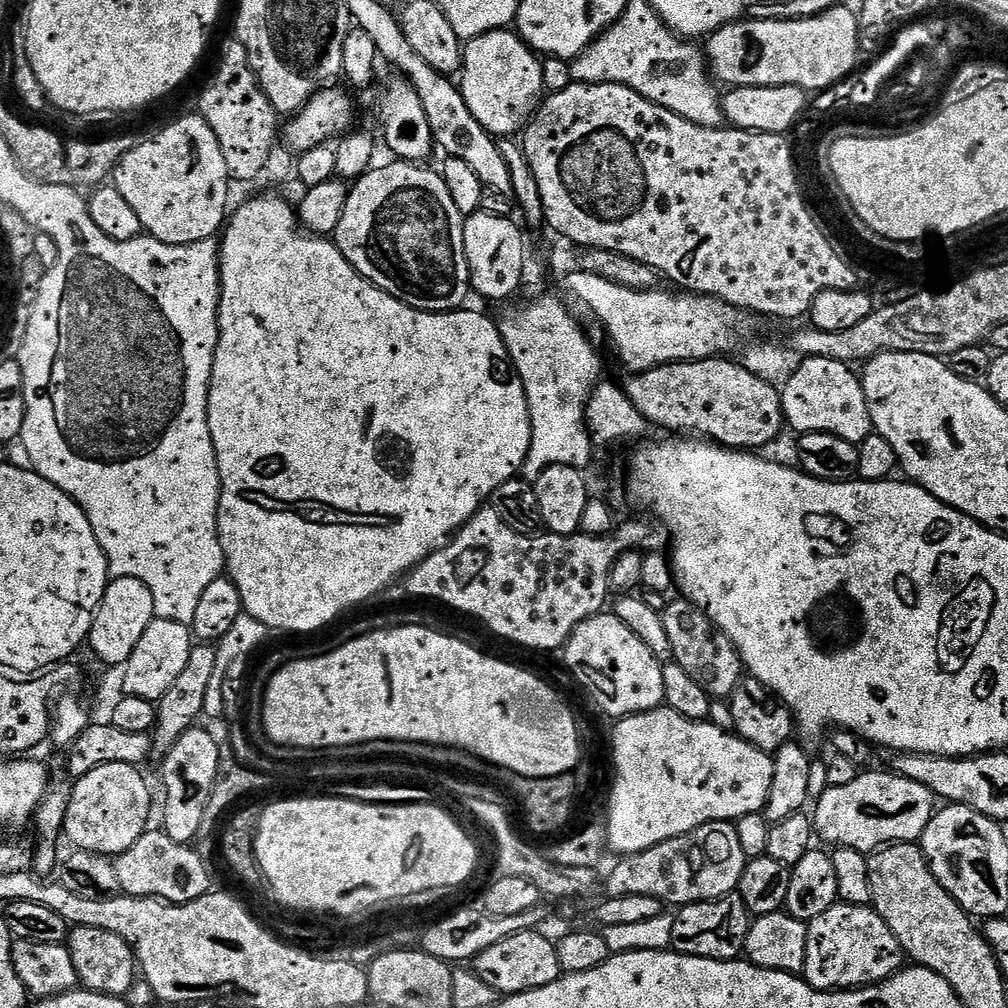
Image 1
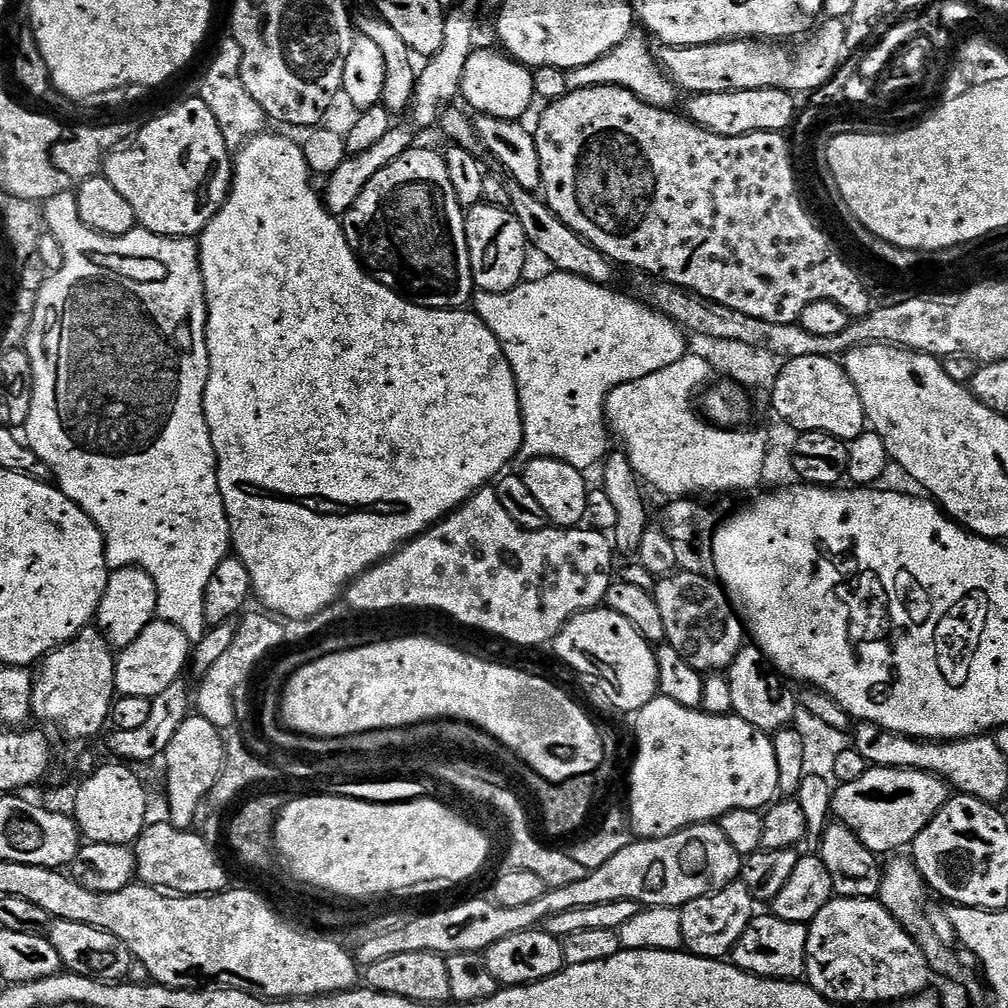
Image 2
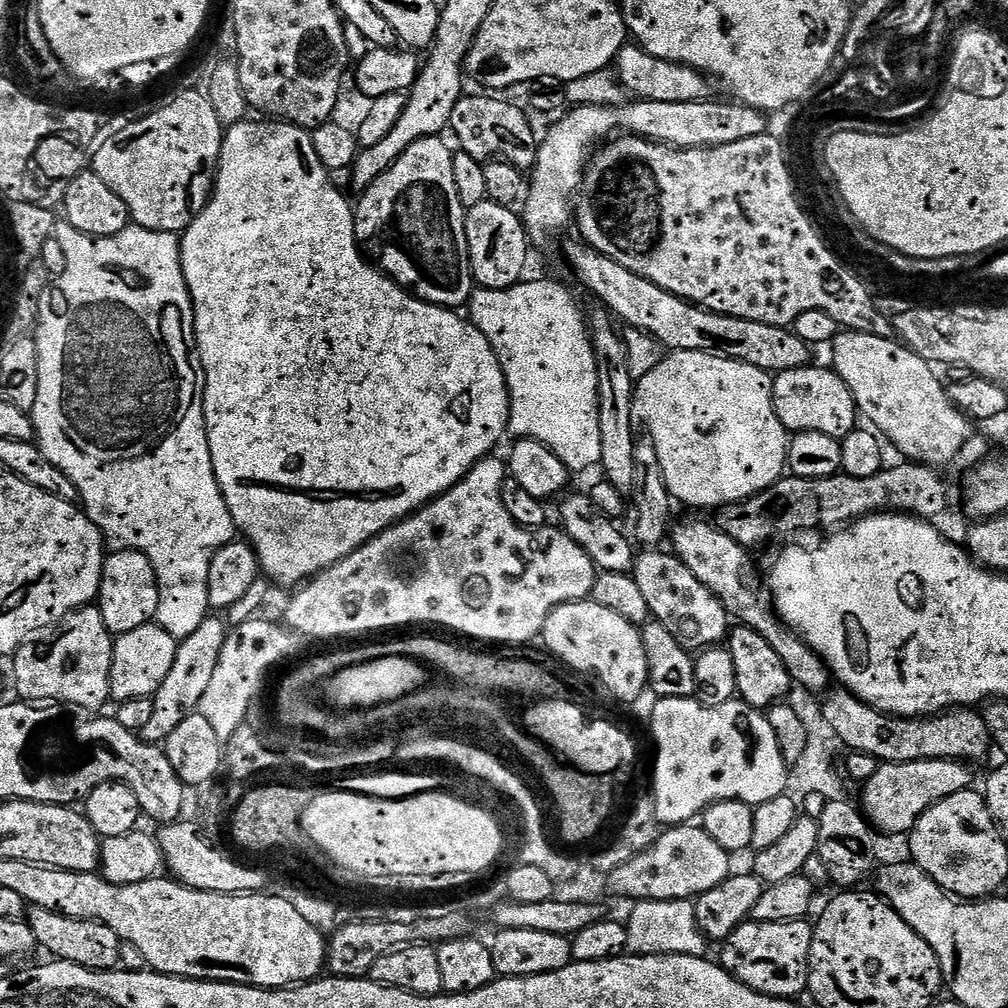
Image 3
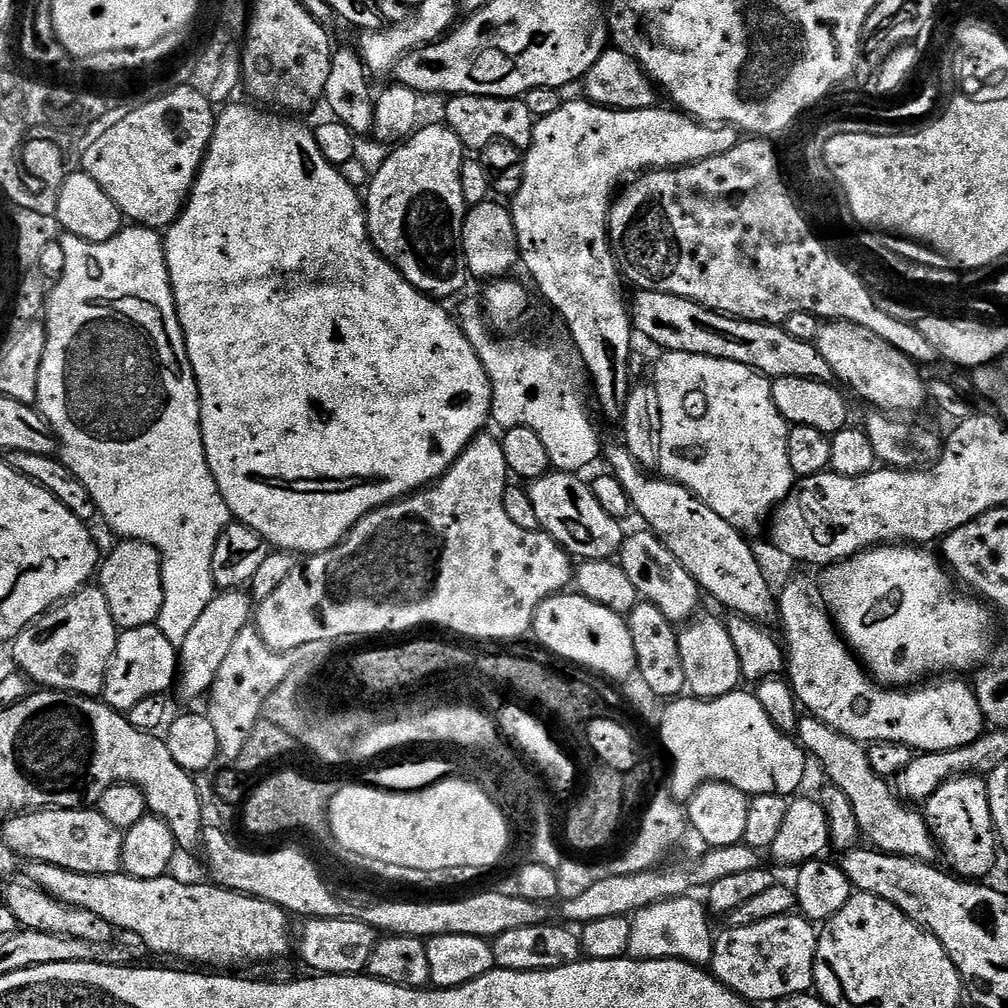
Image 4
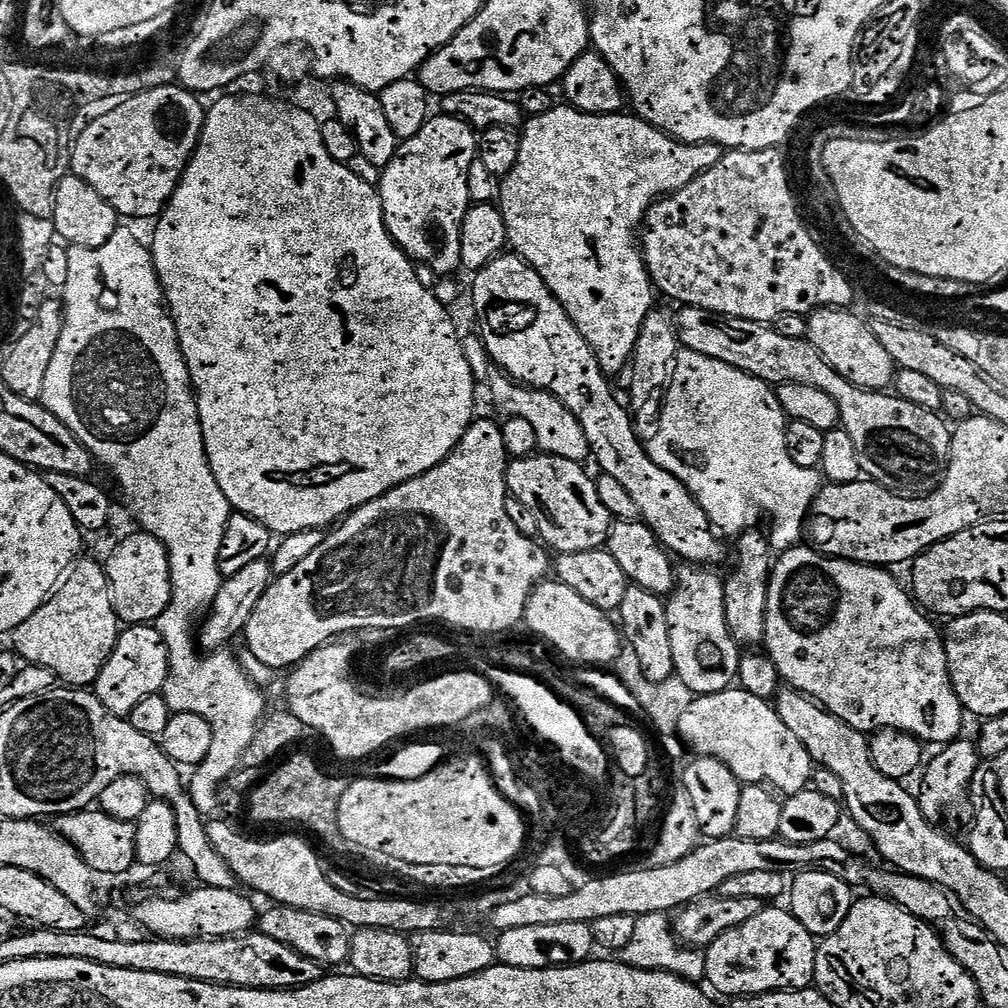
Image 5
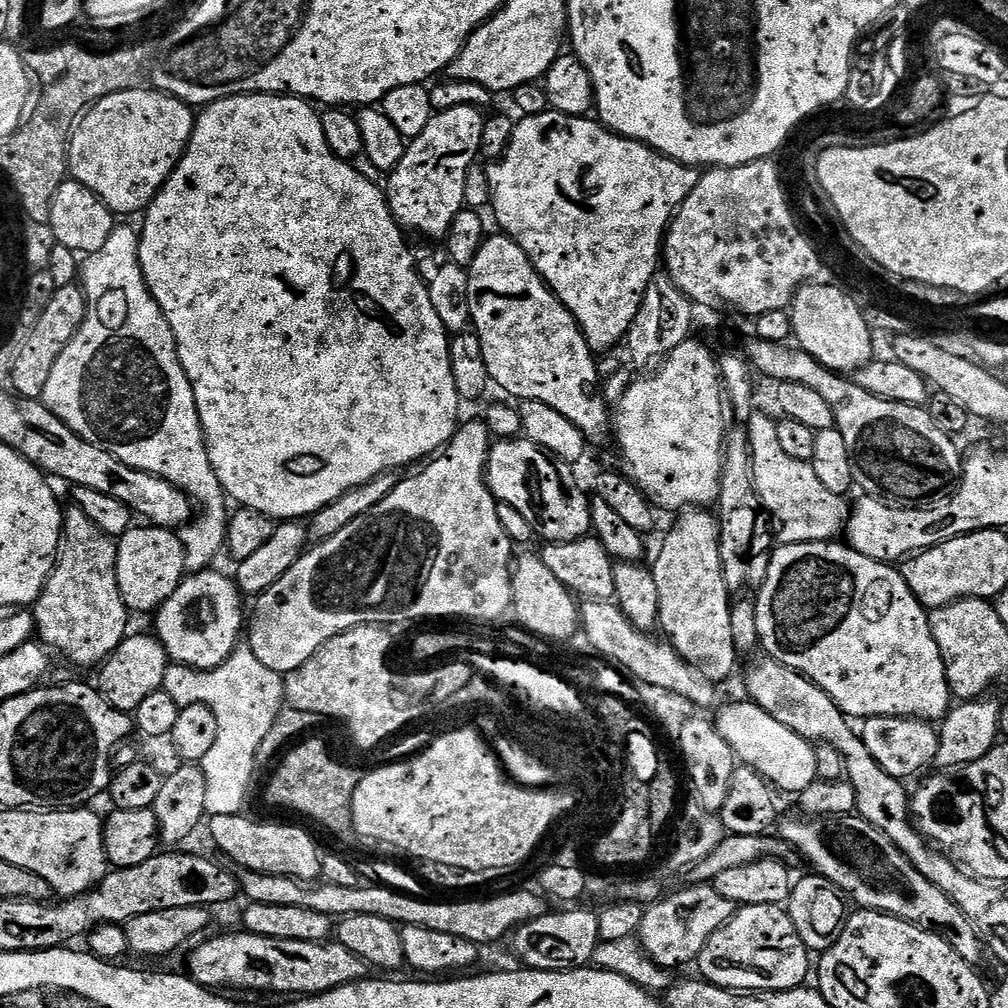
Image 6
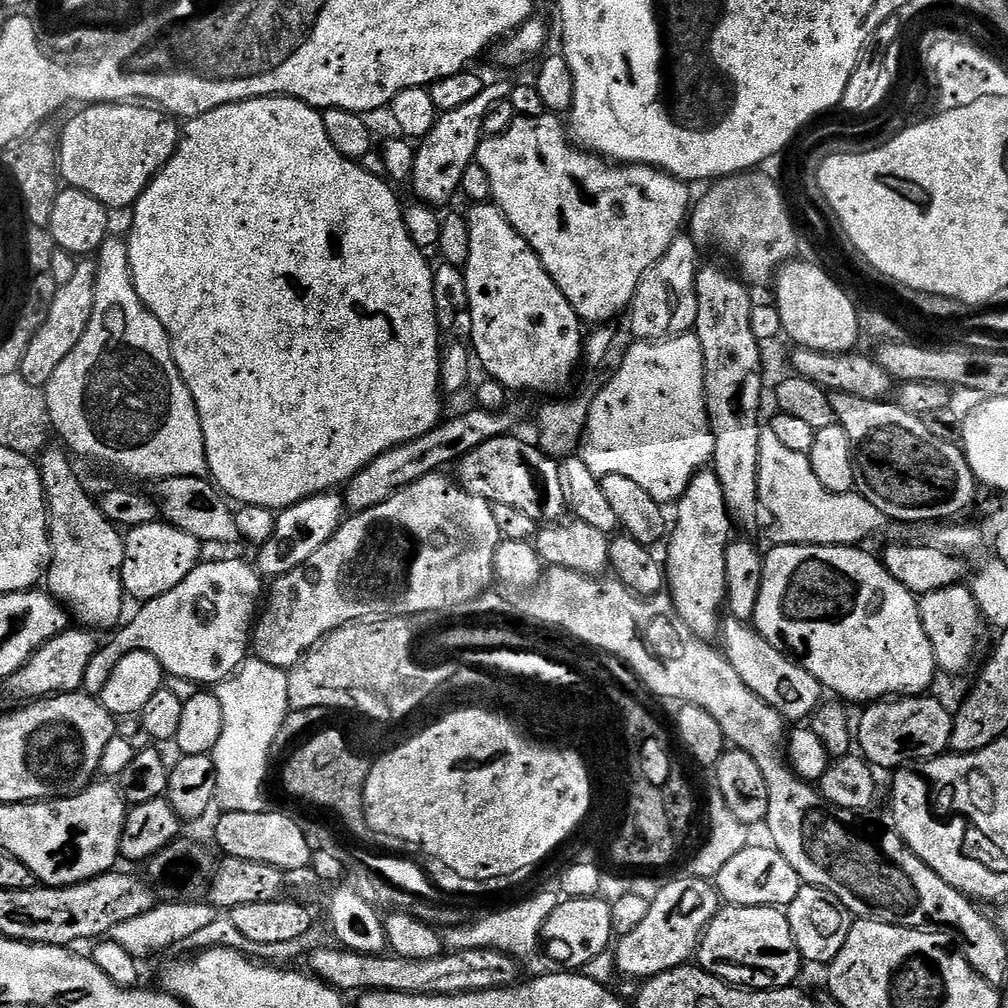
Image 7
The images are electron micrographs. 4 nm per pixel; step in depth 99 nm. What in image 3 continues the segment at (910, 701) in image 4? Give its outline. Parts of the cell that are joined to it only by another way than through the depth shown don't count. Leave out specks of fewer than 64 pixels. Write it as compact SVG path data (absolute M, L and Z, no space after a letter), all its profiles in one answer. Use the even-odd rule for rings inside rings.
M840 686L829 691L822 703L827 721L835 729L845 749L862 754L874 754L874 758L885 764L905 764L923 760L962 760L973 762L987 754L993 747L992 735L983 715L968 706L953 708L947 712L905 718L890 716L864 704L857 696Z

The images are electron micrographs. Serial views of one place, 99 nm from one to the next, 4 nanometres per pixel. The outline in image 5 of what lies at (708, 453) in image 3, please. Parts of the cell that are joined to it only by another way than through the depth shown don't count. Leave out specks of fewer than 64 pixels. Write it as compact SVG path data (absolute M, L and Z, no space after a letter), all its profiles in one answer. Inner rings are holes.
M684 348L678 352L672 366L669 383L661 407L661 415L659 417L659 434L650 442L651 448L649 456L656 465L662 466L664 470L670 474L674 474L680 482L686 485L692 497L702 506L702 510L706 510L706 514L712 522L713 529L719 530L721 533L734 531L736 528L736 516L742 515L743 512L750 511L753 504L754 507L761 508L761 510L772 519L772 532L769 531L767 533L769 545L771 545L777 553L786 552L788 549L795 548L801 543L802 537L806 532L808 517L813 511L816 496L822 487L822 476L817 469L803 468L802 466L796 465L794 461L790 459L790 454L786 450L788 421L788 417L785 416L783 410L780 409L775 387L769 386L764 380L759 380L757 376L751 376L749 372L732 368L726 362L718 362L714 358L706 358L705 355Z

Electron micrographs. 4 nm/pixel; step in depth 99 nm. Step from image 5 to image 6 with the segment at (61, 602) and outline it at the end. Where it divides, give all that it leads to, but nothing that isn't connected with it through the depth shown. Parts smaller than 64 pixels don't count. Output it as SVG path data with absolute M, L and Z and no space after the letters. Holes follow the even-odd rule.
M69 507L64 512L64 531L60 541L60 555L56 558L56 567L44 584L44 593L34 605L34 632L39 643L53 653L61 652L72 664L80 668L88 668L91 664L103 665L112 655L112 651L129 635L128 619L130 613L122 602L122 594L118 590L116 577L116 545L117 541L107 536L80 508Z

